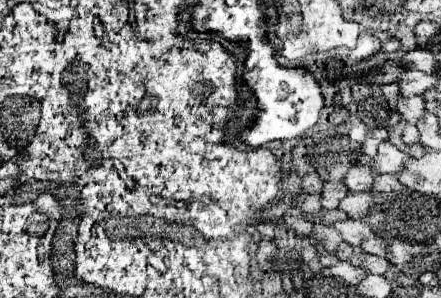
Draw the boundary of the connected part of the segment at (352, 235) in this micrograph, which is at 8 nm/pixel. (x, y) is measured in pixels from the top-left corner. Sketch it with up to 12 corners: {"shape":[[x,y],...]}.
{"shape":[[343,220],[333,226],[353,248],[373,236],[373,228],[361,220]]}

